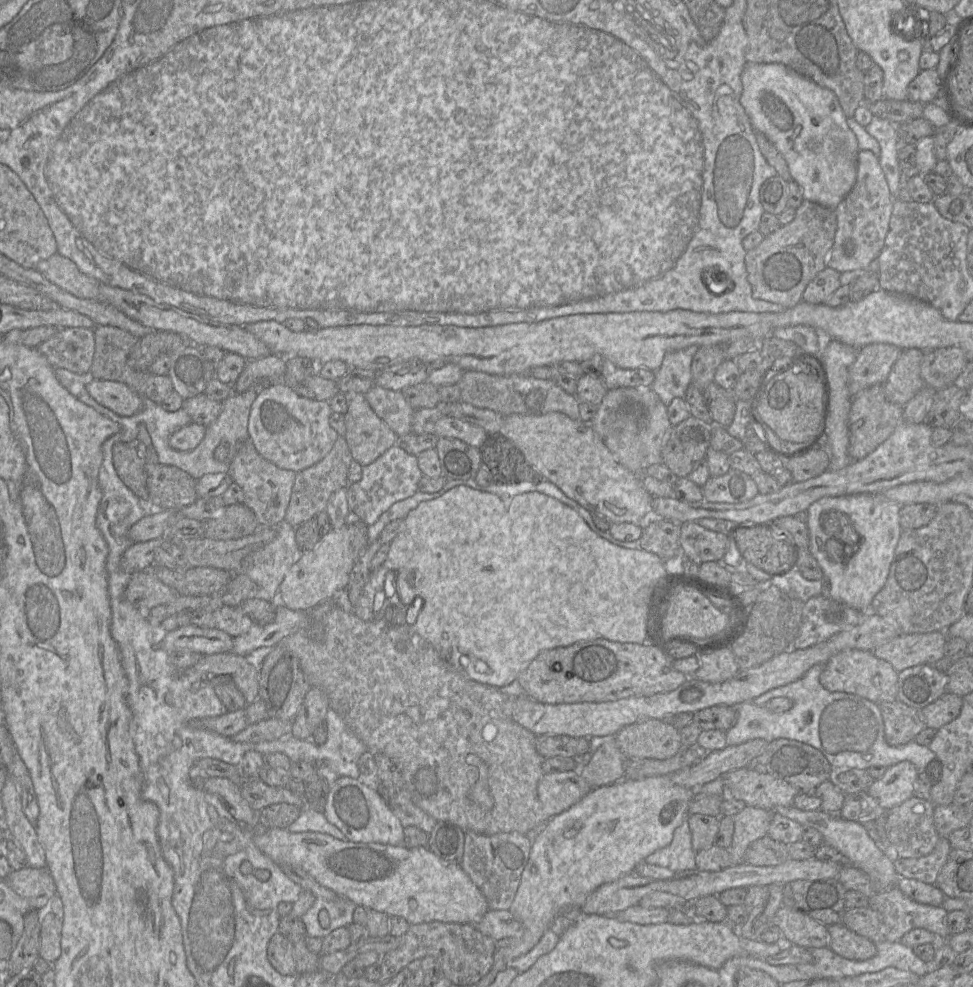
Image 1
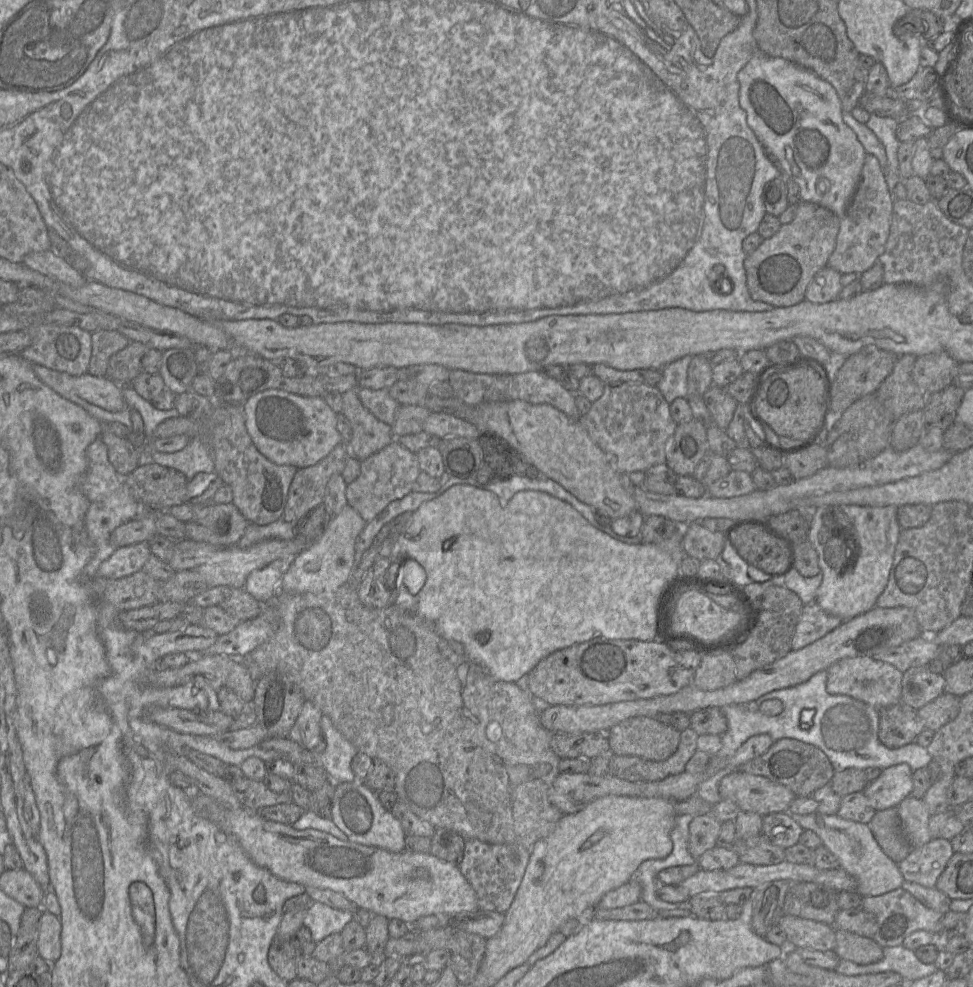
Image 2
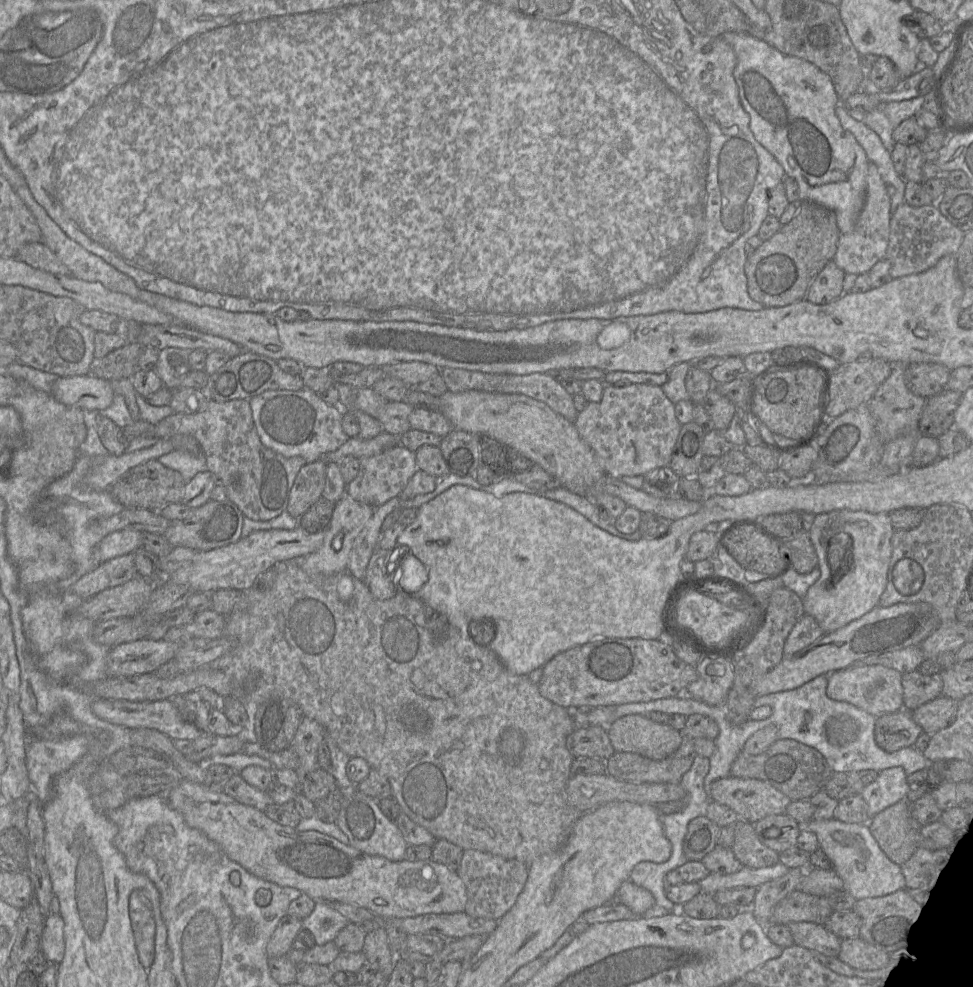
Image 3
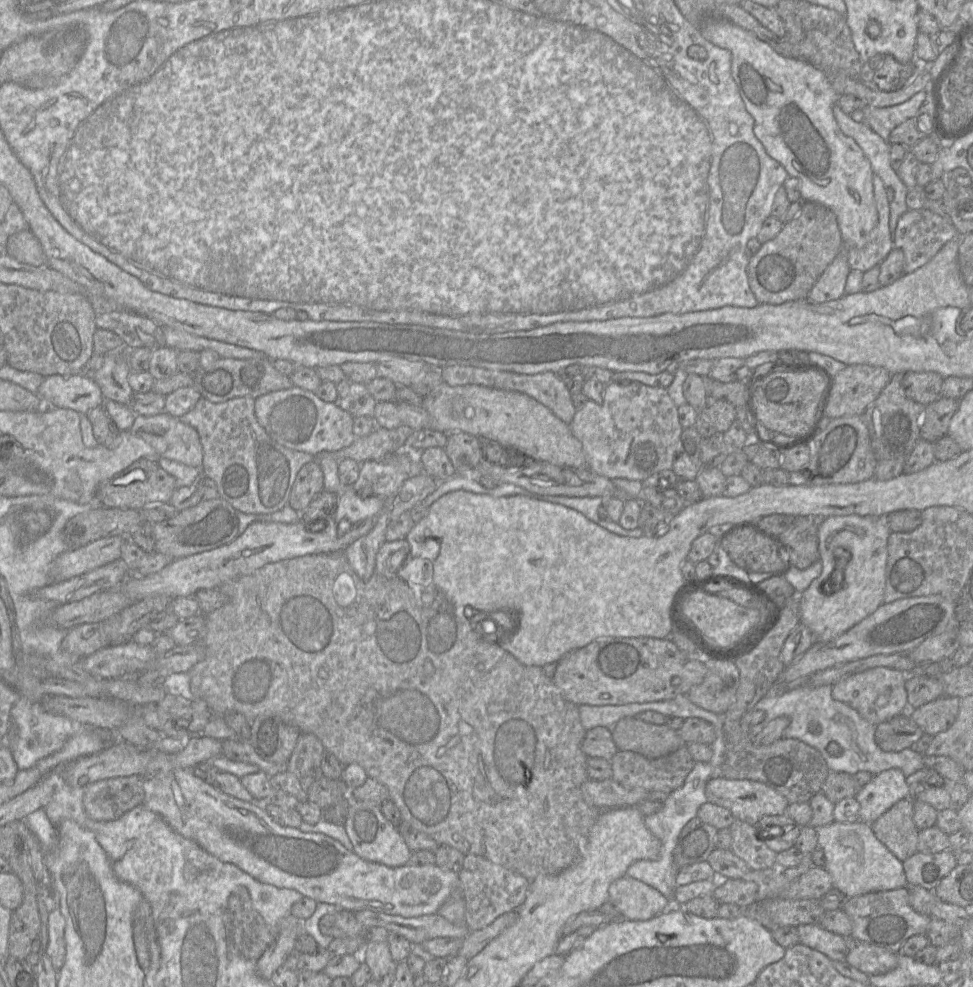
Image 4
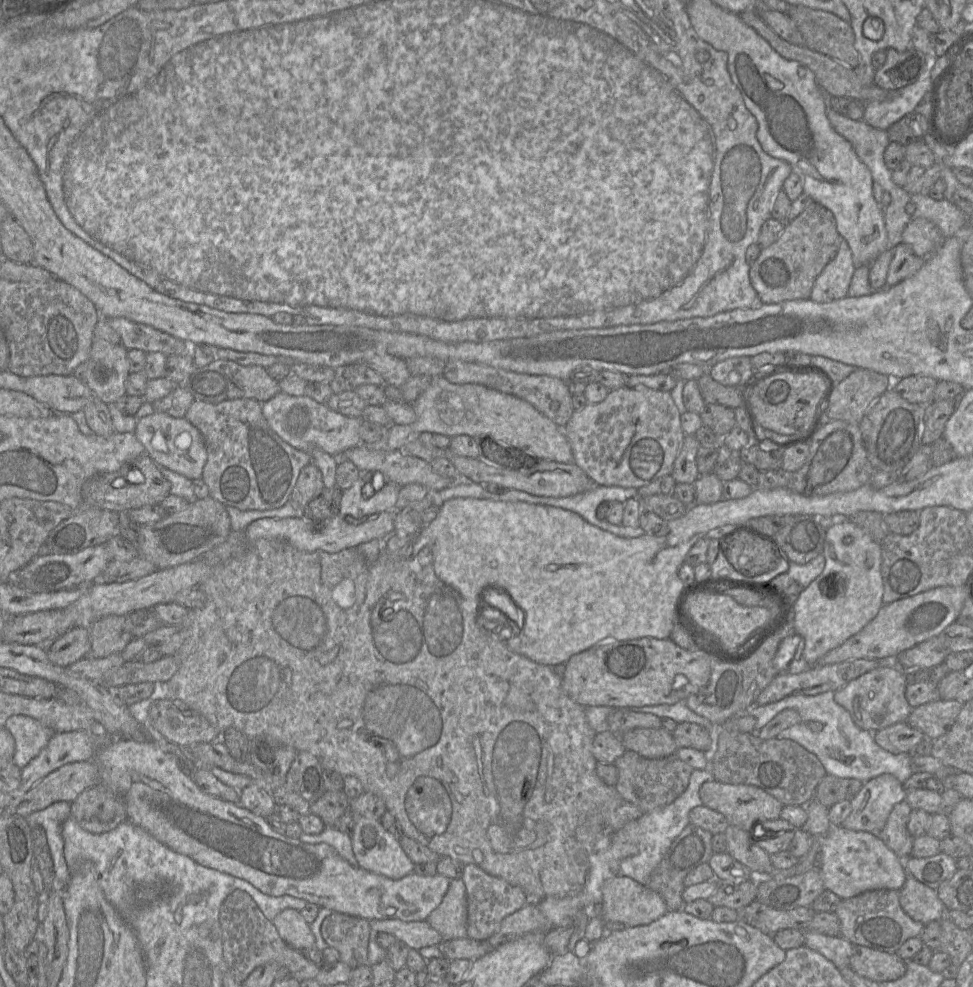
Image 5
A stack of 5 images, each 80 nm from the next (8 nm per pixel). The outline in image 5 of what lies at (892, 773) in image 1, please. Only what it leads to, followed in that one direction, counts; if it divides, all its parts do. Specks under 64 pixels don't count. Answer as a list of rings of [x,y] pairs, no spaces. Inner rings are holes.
[[[892,774],[872,778],[850,798],[852,811],[841,825],[849,830],[879,834],[893,807],[904,801],[906,794],[903,783]]]

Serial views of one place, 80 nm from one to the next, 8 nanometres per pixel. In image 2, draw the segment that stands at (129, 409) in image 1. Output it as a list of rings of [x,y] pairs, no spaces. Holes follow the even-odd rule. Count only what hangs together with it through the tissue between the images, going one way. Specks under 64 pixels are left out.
[[[86,373],[74,377],[74,388],[80,398],[104,410],[119,412],[125,408],[123,387],[107,377]]]

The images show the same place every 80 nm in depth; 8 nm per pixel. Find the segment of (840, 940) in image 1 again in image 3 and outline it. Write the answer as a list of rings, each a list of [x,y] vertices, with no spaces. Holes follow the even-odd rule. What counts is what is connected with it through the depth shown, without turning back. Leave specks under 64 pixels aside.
[[[861,937],[844,938],[838,958],[854,970],[875,970],[889,960],[889,949],[875,946]]]

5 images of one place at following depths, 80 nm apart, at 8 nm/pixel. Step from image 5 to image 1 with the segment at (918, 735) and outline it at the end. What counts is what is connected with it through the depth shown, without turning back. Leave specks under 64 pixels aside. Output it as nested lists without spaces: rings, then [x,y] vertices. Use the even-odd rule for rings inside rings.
[[[899,700],[881,702],[879,709],[884,721],[885,740],[891,746],[915,740],[917,734],[927,727],[919,710]]]

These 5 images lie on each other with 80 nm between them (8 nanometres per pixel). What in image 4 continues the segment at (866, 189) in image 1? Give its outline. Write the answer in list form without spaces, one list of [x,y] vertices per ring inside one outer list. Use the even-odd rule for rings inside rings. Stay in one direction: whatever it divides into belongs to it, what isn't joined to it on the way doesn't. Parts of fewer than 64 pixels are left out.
[[[874,173],[873,190],[878,222],[871,231],[868,242],[861,248],[847,248],[848,263],[851,270],[866,272],[879,265],[894,248],[892,239],[895,235],[890,228],[890,202],[886,195],[886,186]]]

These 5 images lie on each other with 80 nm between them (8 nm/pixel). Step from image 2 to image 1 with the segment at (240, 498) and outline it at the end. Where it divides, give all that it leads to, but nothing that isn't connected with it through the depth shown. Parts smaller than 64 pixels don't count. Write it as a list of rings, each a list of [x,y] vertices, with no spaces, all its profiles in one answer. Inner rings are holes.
[[[249,439],[241,445],[231,460],[227,473],[243,490],[243,504],[254,512],[261,526],[277,525],[284,520],[297,472],[281,469],[266,460]]]

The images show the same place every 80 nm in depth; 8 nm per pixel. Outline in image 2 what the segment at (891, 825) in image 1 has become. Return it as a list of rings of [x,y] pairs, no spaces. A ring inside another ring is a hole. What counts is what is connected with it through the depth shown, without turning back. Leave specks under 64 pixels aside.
[[[909,796],[897,806],[897,810],[911,848],[919,848],[932,840],[929,832],[931,815],[923,799]]]

